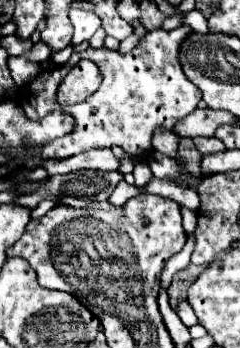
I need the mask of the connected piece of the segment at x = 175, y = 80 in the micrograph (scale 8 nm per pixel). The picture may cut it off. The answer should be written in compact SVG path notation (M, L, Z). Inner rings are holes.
M177 27L173 31L153 29L149 31L139 45L129 53L119 53L113 49L85 49L71 55L71 59L53 69L41 71L35 81L29 81L23 85L17 93L17 103L23 107L25 115L31 121L43 119L53 109L63 109L75 119L75 129L67 133L67 137L55 139L47 143L39 155L43 159L67 159L83 151L91 149L111 149L113 145L123 147L131 157L149 157L153 153L153 131L157 127L173 129L177 121L187 117L197 103L201 101L199 89L183 75L183 69L179 65L179 45L181 41L191 33L189 27ZM89 59L93 61L103 77L101 87L83 103L79 105L59 105L55 99L57 83L63 81L63 77L81 61Z

